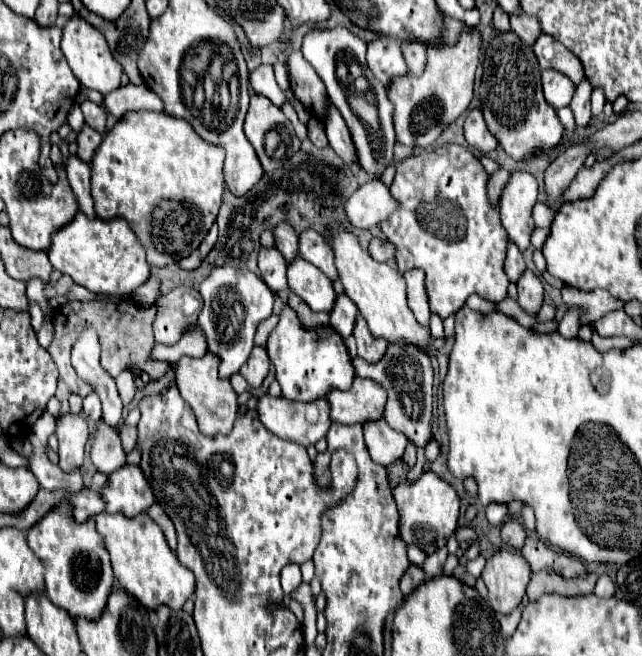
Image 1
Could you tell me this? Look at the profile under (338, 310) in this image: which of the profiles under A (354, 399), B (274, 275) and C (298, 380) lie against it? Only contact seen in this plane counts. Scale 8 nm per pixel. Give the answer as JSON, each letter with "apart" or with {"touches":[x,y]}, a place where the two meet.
{"A":"apart","B":"apart","C":{"touches":[338,332]}}

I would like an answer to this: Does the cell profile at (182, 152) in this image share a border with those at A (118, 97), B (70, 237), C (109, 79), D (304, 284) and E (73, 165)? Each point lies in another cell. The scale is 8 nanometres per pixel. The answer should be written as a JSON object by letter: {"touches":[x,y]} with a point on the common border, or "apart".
{"A":{"touches":[140,110]},"B":{"touches":[132,231]},"C":"apart","D":"apart","E":{"touches":[90,190]}}

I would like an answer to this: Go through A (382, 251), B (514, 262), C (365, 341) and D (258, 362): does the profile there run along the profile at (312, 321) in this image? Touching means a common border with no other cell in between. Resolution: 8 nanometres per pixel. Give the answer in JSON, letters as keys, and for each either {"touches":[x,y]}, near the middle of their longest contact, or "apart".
{"A":"apart","B":"apart","C":"apart","D":"apart"}

